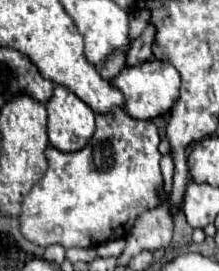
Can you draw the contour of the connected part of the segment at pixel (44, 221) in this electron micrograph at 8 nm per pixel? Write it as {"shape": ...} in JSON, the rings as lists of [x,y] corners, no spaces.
{"shape":[[[114,108],[114,112],[108,116],[96,116],[96,132],[82,150],[66,154],[56,148],[48,148],[48,170],[22,202],[20,230],[24,238],[38,246],[62,244],[64,248],[90,248],[108,240],[126,238],[134,226],[136,216],[160,204],[158,190],[162,190],[162,154],[158,144],[160,136],[154,122],[136,120],[122,108]]]}

